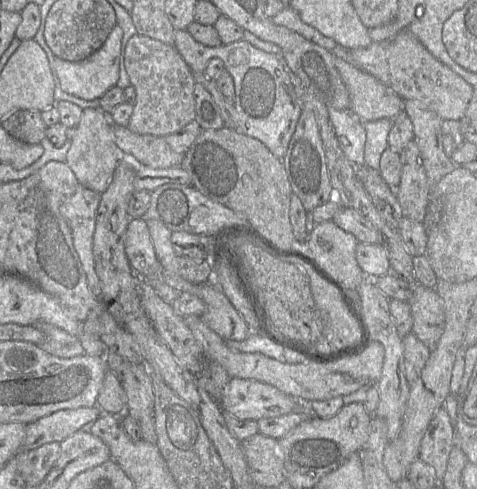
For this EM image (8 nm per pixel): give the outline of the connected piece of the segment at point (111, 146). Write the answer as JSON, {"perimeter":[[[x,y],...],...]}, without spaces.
{"perimeter":[[[83,109],[71,146],[66,154],[66,164],[76,176],[80,185],[102,194],[110,185],[114,172],[124,158],[114,141],[112,122],[100,109]]]}

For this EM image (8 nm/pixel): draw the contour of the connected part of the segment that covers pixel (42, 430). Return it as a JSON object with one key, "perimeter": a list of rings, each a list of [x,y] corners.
{"perimeter":[[[80,407],[64,409],[44,416],[26,425],[26,435],[20,450],[33,450],[51,442],[62,442],[87,424],[93,424],[100,416],[101,409]]]}

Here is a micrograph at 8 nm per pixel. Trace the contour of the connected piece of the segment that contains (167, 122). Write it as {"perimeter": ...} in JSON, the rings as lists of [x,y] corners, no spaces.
{"perimeter":[[[136,34],[126,44],[124,65],[136,90],[136,102],[127,127],[130,131],[165,137],[195,120],[194,74],[174,46]]]}

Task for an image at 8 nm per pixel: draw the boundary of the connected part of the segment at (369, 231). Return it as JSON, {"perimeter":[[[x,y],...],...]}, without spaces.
{"perimeter":[[[342,206],[332,220],[341,229],[353,234],[359,243],[381,244],[381,236],[377,229],[354,208]]]}

